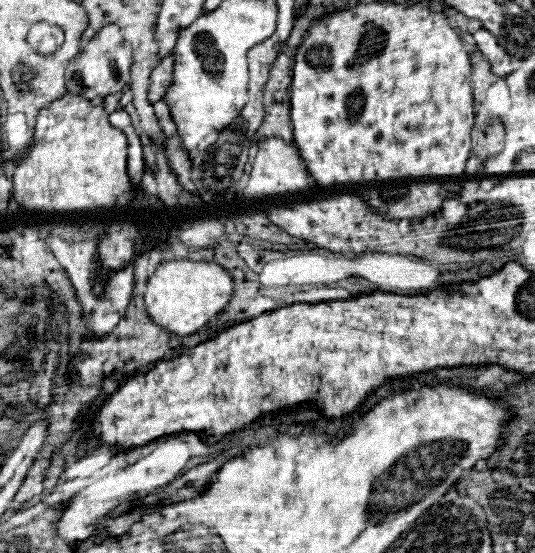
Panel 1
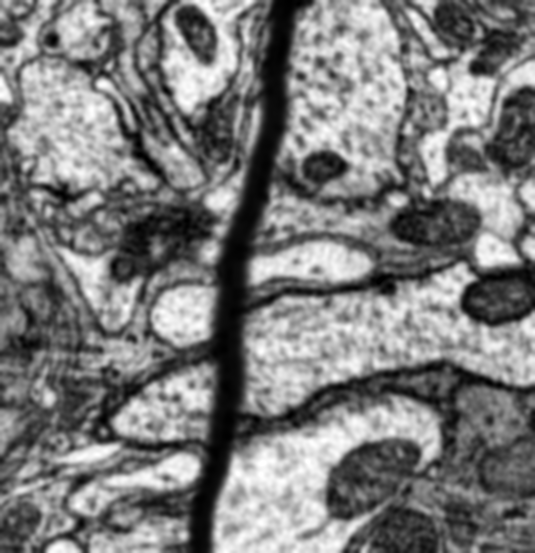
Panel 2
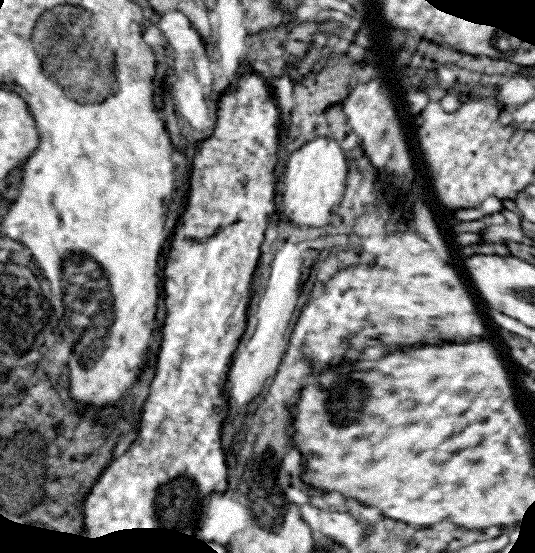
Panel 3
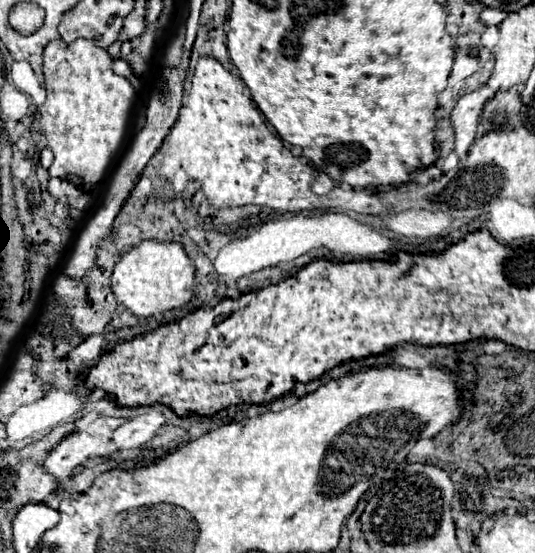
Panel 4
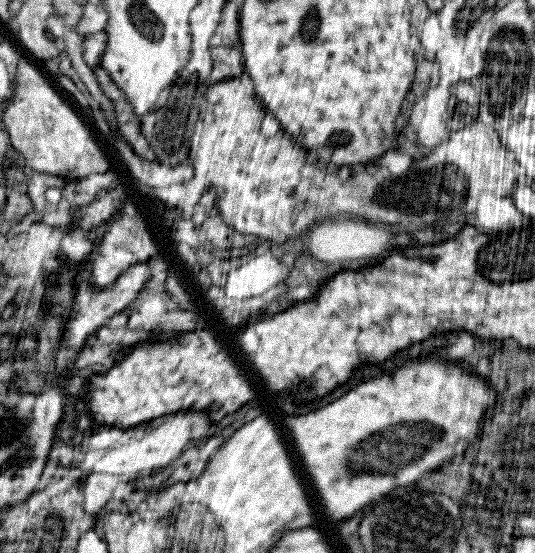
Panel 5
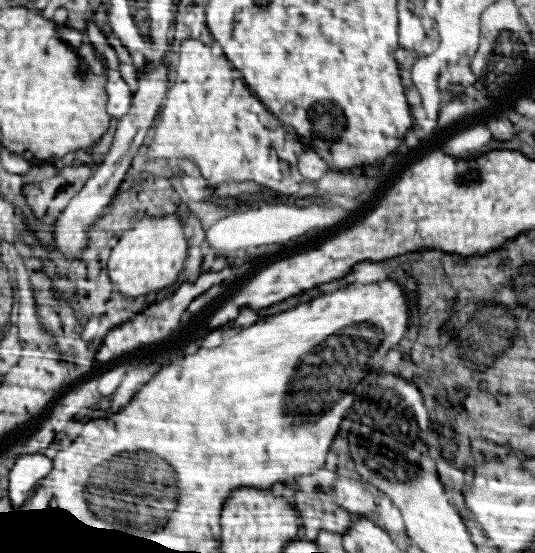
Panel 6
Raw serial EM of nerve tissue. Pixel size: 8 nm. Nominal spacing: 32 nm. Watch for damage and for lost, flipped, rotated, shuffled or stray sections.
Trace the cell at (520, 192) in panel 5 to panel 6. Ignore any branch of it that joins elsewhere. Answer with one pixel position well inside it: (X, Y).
(503, 131)

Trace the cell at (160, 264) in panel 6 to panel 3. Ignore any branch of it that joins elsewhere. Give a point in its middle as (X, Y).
(315, 180)

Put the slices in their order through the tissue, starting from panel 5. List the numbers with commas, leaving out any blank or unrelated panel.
5, 1, 2, 3, 4, 6

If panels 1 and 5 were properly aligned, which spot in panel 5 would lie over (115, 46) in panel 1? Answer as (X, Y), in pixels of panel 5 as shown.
(48, 15)

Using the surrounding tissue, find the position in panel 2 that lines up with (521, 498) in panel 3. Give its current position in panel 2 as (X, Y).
(357, 5)

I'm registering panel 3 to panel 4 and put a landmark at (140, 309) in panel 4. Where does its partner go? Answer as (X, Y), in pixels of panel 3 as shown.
(296, 160)

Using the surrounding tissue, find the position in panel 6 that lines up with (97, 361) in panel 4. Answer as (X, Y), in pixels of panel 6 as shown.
(97, 347)

